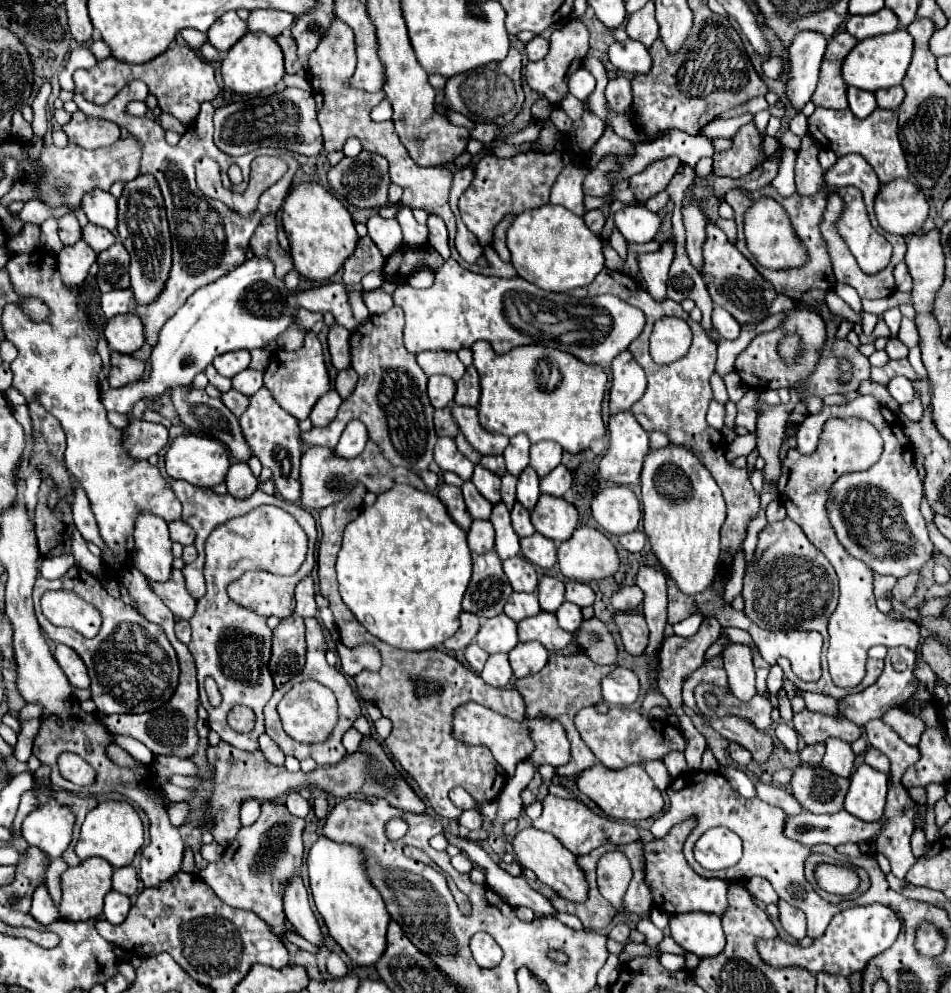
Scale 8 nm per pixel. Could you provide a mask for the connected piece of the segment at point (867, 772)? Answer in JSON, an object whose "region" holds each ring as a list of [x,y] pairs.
{"region":[[[863,763],[851,777],[851,787],[845,795],[845,811],[867,823],[879,821],[883,817],[885,797],[887,775]]]}

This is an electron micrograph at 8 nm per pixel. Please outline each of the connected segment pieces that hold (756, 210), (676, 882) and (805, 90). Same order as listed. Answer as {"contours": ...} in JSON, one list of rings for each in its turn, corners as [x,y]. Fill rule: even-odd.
{"contours":[[[[763,195],[759,197],[747,211],[745,211],[745,239],[747,247],[757,259],[759,265],[773,269],[773,271],[785,271],[785,269],[795,269],[803,267],[807,261],[805,247],[797,239],[793,225],[789,223],[789,217],[785,215],[785,209],[771,197]]],[[[691,817],[687,821],[677,823],[669,835],[655,839],[645,845],[645,859],[647,859],[647,883],[653,891],[653,905],[659,911],[665,911],[669,915],[685,913],[685,911],[703,911],[703,913],[715,913],[723,915],[727,907],[727,881],[721,879],[703,879],[699,877],[683,857],[683,843],[689,837],[689,833],[695,829],[697,819]]],[[[799,31],[789,47],[787,97],[795,109],[803,109],[815,91],[825,47],[827,39],[817,31]]]]}

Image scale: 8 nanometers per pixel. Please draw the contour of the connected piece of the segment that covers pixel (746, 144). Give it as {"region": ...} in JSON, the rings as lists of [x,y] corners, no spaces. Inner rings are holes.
{"region":[[[755,123],[743,125],[733,137],[733,147],[725,151],[715,151],[713,155],[713,175],[740,178],[765,161],[761,135]]]}

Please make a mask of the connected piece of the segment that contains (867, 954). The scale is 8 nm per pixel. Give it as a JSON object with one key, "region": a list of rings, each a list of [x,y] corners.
{"region":[[[865,905],[865,907],[849,907],[841,913],[837,913],[831,923],[829,929],[823,937],[815,939],[813,945],[809,947],[799,947],[799,945],[791,945],[787,941],[779,939],[771,939],[771,941],[757,941],[757,949],[761,953],[761,957],[775,967],[789,967],[789,965],[801,965],[807,971],[811,971],[813,975],[825,971],[825,973],[835,973],[835,975],[851,975],[851,973],[859,973],[863,971],[863,967],[867,965],[867,961],[879,953],[883,953],[885,949],[889,949],[893,945],[893,941],[897,939],[901,929],[901,921],[895,915],[895,911],[891,911],[885,905]]]}

